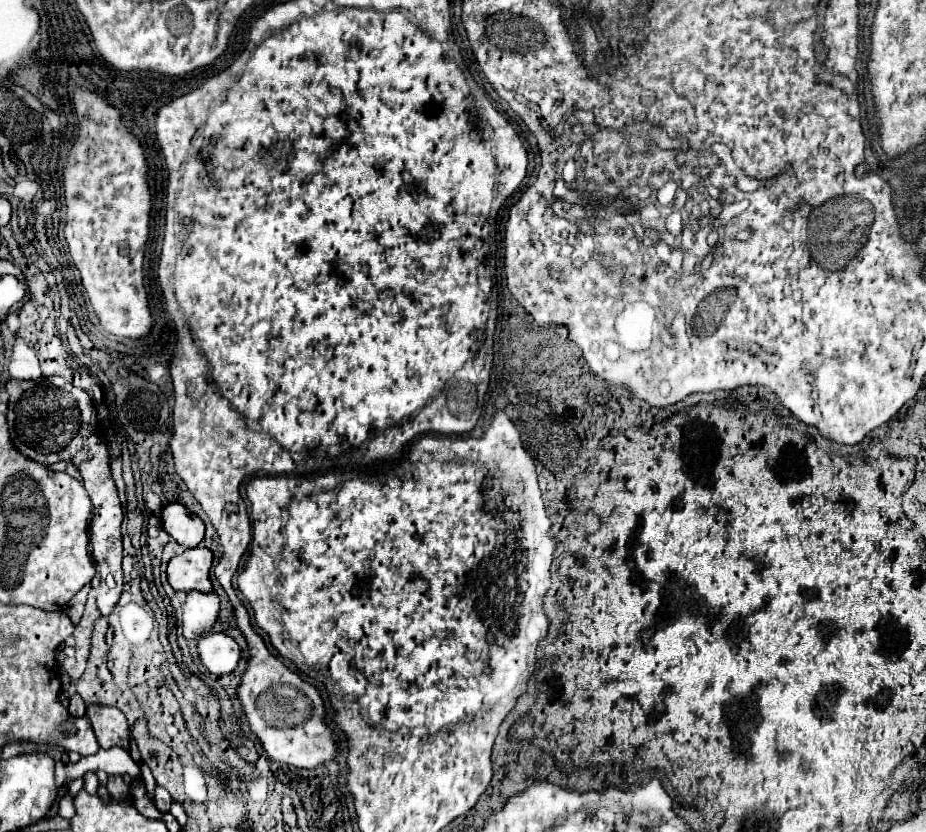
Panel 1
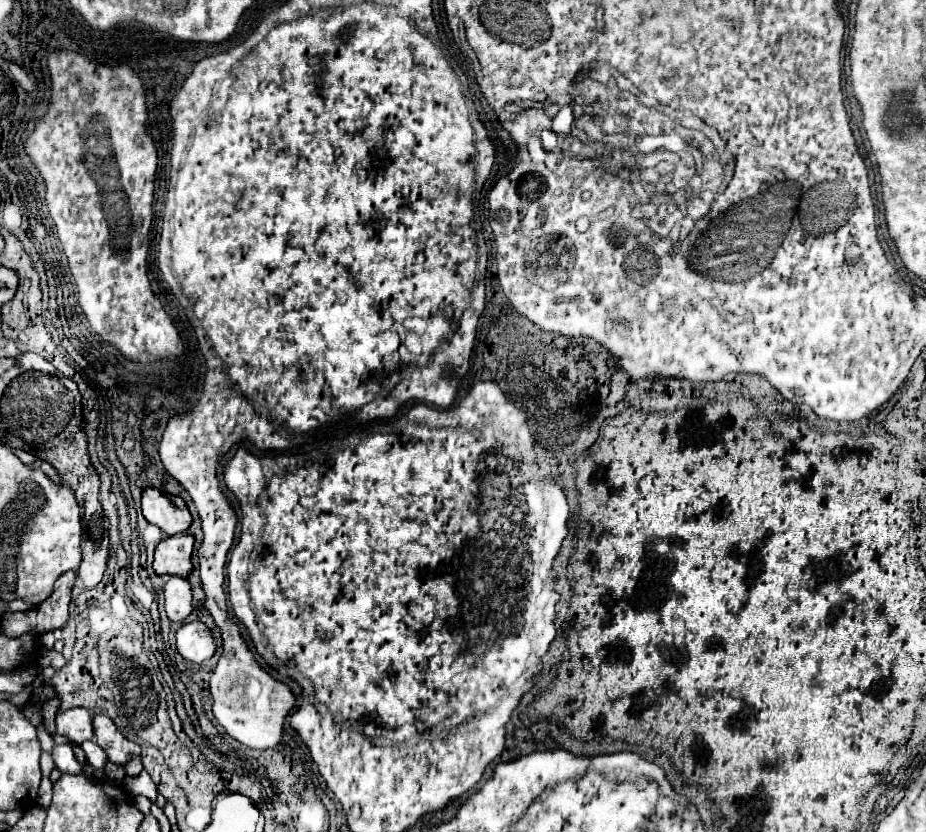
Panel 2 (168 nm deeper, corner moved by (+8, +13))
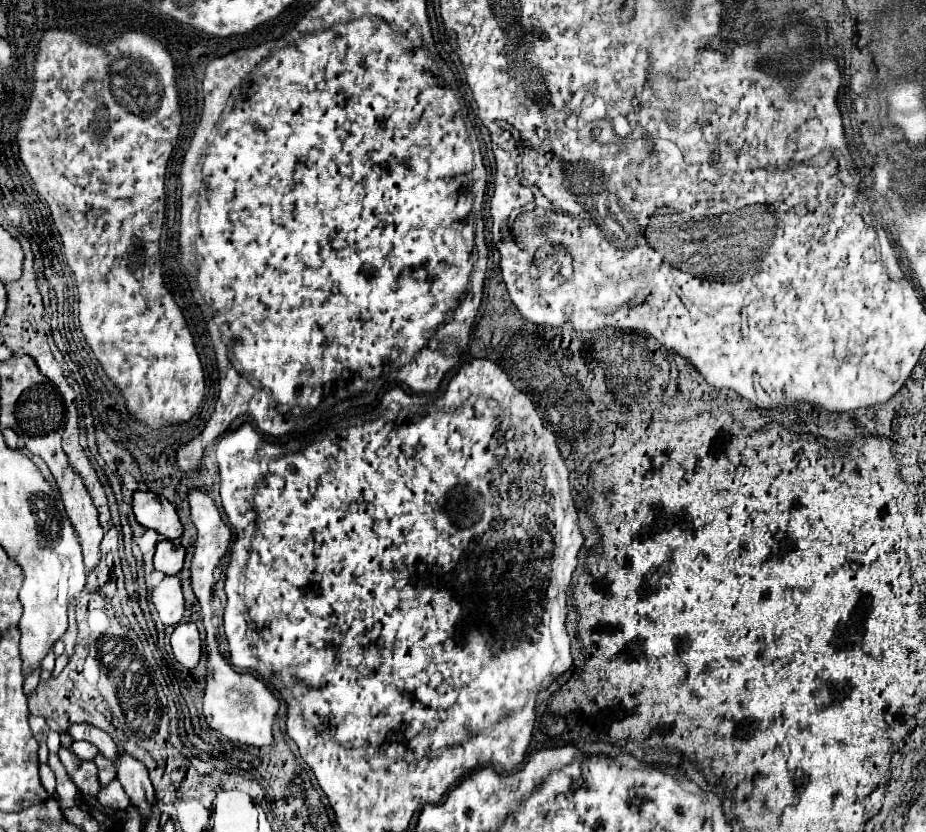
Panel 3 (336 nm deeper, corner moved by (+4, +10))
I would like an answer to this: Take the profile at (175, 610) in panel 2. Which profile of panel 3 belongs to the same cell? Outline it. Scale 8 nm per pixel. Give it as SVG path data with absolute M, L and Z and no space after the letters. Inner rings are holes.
M165 577L153 591L151 603L155 605L163 625L177 625L185 613L185 599L181 591L181 579Z

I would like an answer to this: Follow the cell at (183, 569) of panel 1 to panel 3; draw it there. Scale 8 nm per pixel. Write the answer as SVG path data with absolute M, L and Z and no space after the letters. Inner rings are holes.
M163 539L157 543L157 551L155 551L155 569L163 571L165 575L177 575L183 569L183 561L185 561L185 547Z

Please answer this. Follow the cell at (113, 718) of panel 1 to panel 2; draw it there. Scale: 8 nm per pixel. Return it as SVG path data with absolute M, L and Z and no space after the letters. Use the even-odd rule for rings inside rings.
M99 714L93 718L93 728L95 728L95 740L97 744L107 752L107 758L113 764L125 766L131 758L139 756L139 746L131 740L127 740L117 726L113 724L111 718Z

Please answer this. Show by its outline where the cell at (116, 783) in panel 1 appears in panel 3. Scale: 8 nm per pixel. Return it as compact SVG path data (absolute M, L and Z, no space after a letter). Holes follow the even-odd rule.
M73 741L71 751L73 751L79 759L87 759L87 761L93 761L93 759L97 757L97 753L99 753L99 751L93 749L93 745L87 743L87 741Z

